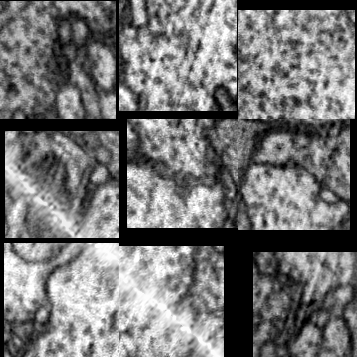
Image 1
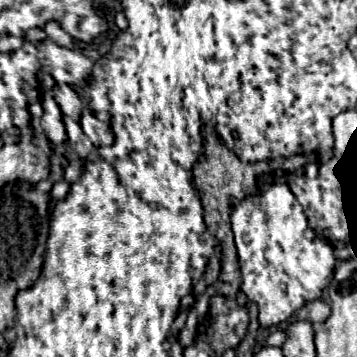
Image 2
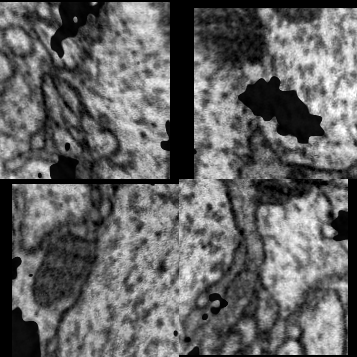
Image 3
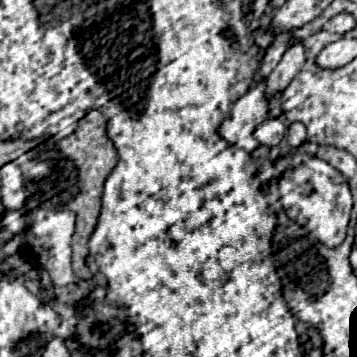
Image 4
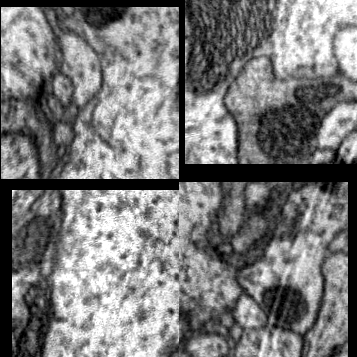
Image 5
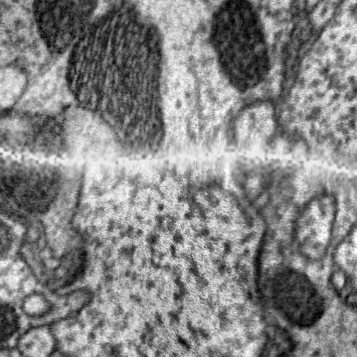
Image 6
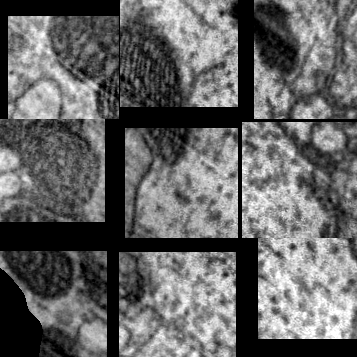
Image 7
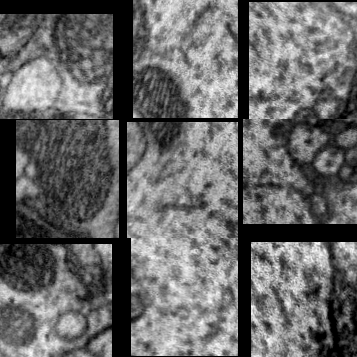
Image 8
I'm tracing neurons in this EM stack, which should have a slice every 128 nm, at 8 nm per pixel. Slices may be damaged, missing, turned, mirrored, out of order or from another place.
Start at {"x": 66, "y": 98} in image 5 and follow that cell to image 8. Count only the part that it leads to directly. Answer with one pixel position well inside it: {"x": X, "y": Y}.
{"x": 328, "y": 161}

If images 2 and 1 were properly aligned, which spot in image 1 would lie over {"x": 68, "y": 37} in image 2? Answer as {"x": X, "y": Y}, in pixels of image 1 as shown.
{"x": 86, "y": 12}

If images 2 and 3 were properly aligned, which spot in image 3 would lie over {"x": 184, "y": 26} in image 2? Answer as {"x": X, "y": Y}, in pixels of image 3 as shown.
{"x": 229, "y": 35}

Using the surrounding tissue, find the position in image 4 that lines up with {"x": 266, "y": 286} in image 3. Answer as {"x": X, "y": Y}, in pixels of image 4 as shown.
{"x": 69, "y": 284}

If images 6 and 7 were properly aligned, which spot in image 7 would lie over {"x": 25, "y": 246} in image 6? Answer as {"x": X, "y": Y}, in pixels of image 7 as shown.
{"x": 74, "y": 270}

